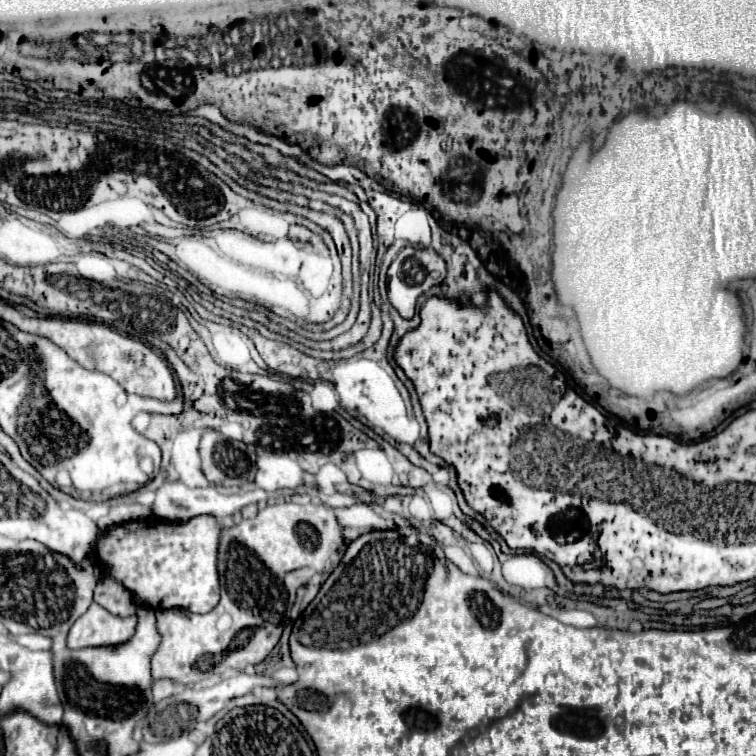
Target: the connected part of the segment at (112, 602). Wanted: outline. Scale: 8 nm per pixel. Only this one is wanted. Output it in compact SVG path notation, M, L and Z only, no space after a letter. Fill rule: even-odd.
M110 576L98 580L94 602L104 606L106 610L112 610L112 614L118 618L128 618L132 614L132 592Z

